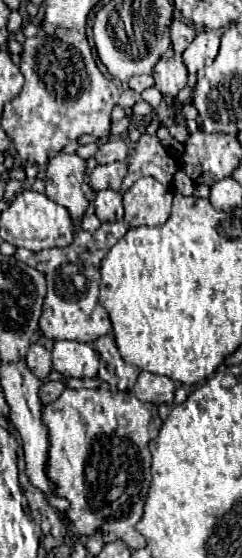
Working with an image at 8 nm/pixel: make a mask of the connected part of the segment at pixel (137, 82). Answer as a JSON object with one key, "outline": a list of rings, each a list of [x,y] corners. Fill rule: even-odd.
{"outline":[[[138,75],[138,77],[132,77],[132,79],[128,81],[128,87],[134,89],[134,91],[138,91],[138,93],[142,93],[144,89],[148,89],[148,87],[152,87],[152,85],[154,85],[152,75]]]}

